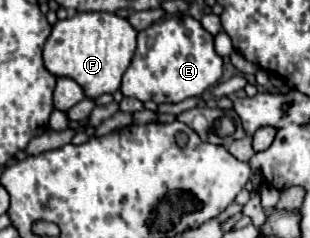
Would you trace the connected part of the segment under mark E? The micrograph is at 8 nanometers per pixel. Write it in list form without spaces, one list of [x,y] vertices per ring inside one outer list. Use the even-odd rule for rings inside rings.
[[[174,16],[164,22],[156,22],[150,28],[142,30],[138,34],[138,48],[132,58],[132,64],[128,66],[124,78],[122,78],[122,94],[130,98],[138,98],[142,102],[154,100],[156,104],[162,102],[182,102],[190,96],[200,96],[204,90],[214,86],[222,76],[222,58],[214,52],[212,34],[208,34],[198,20],[192,16]]]

